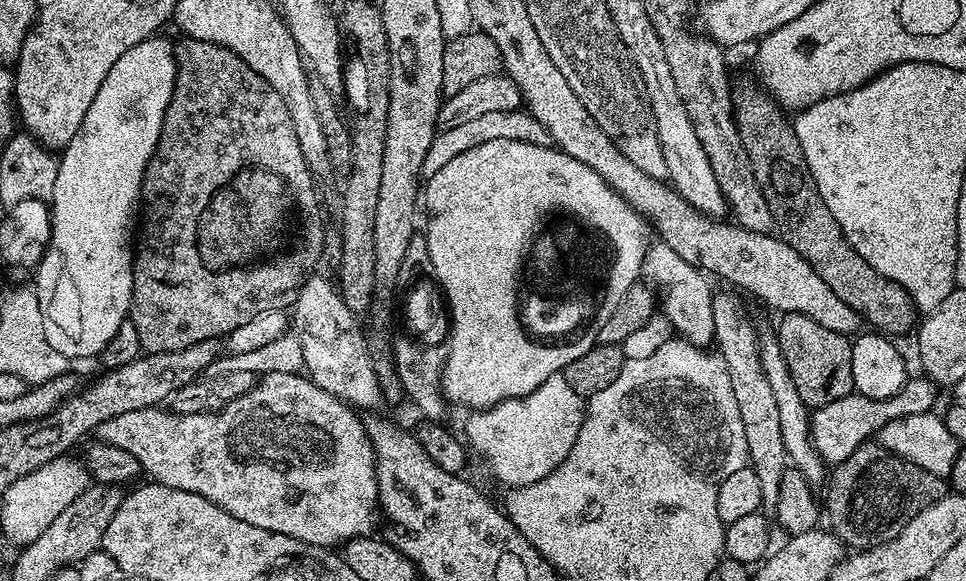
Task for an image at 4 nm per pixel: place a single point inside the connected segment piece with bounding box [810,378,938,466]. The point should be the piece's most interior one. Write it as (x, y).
(838, 428)

